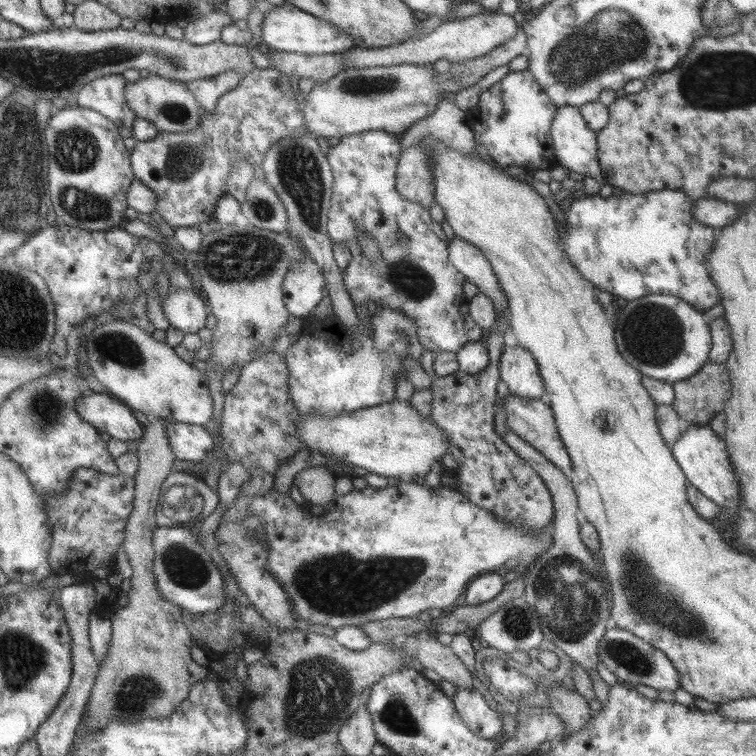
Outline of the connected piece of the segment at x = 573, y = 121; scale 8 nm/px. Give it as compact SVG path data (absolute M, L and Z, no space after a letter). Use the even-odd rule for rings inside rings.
M562 105L557 110L558 112L556 112L551 126L551 138L557 161L571 172L590 176L603 184L604 171L600 168L598 157L598 134L586 125L580 107Z

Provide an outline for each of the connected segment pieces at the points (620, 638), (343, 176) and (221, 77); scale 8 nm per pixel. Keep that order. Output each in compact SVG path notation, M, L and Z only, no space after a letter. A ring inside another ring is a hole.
M608 628L600 642L598 656L606 668L618 677L619 682L624 682L629 686L645 684L657 691L671 690L672 692L681 686L680 673L676 671L676 667L668 656L664 655L664 652L622 628Z
M376 130L341 137L340 144L330 148L327 158L333 170L333 194L328 213L328 236L342 242L352 254L352 261L344 268L343 279L346 290L358 306L373 300L381 307L399 310L413 320L417 339L424 350L457 353L462 346L476 342L482 336L482 328L469 314L469 300L464 294L465 276L458 272L449 260L448 237L440 223L430 217L429 209L404 200L396 191L397 164L402 153L398 135ZM358 230L366 230L380 247L382 261L368 262L359 241Z
M223 72L212 78L198 79L188 82L188 88L197 102L205 108L205 112L212 112L216 101L225 92L230 92L244 76L237 72Z

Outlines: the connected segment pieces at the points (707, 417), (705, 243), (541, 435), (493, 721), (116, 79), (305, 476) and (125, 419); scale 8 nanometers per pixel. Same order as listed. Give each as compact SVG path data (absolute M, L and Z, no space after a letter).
M707 362L694 376L673 383L675 401L671 404L680 418L692 424L709 424L709 422L727 406L732 395L730 373L725 363Z
M658 190L651 191L644 194L634 194L634 193L622 193L622 195L611 195L609 198L603 198L599 194L590 195L586 194L584 198L578 198L572 203L570 203L570 209L568 211L563 211L564 216L566 216L566 224L561 225L557 223L559 237L558 244L562 246L562 250L566 252L566 256L572 260L572 264L580 270L580 274L598 286L600 290L604 292L610 292L610 294L616 296L617 298L625 298L627 301L636 300L641 296L652 295L652 294L663 294L672 295L681 298L691 304L696 310L705 311L706 309L712 308L712 306L719 303L720 295L717 291L716 285L708 274L708 269L706 268L705 262L712 252L712 246L714 246L713 240L718 232L718 227L710 227L705 224L700 224L692 215L691 208L693 207L694 198L690 198L687 194L679 192L678 190Z
M510 394L503 401L498 400L496 410L501 406L501 410L506 412L507 430L525 440L530 446L533 446L541 452L548 460L552 461L568 477L574 476L572 471L572 461L569 458L569 452L564 448L561 436L559 435L553 410L550 405L542 402L541 399L523 399L522 397Z
M454 685L454 688L455 709L472 733L486 740L504 733L501 718L490 708L477 688L469 689L460 685Z
M120 73L98 77L76 93L78 104L100 113L118 127L132 129L136 115L124 98L126 83Z
M322 465L302 470L302 472L294 476L292 484L298 488L307 502L316 506L324 506L335 497L336 481L337 478L333 474L330 474L329 467Z
M93 393L78 398L75 404L82 420L99 431L121 441L139 440L144 432L143 424L134 416L132 409L117 401L108 393Z

